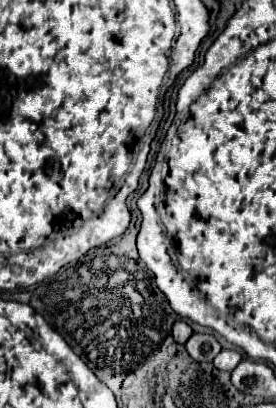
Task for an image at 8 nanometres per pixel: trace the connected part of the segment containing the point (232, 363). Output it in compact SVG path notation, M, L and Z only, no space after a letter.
M223 349L215 359L213 359L213 365L221 371L233 371L239 361L243 359L243 355L237 351L237 349Z

